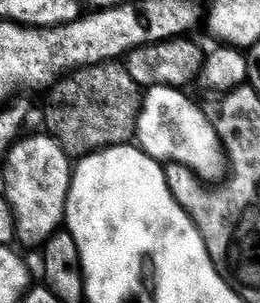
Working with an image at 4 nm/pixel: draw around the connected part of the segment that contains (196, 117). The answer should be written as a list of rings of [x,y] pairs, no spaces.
[[[150,87],[144,92],[141,100],[141,112],[137,118],[136,146],[148,153],[153,159],[162,165],[178,163],[205,185],[217,185],[226,178],[227,156],[225,146],[217,136],[217,127],[214,120],[209,119],[201,112],[201,107],[193,99],[185,96],[184,90],[176,87]]]

